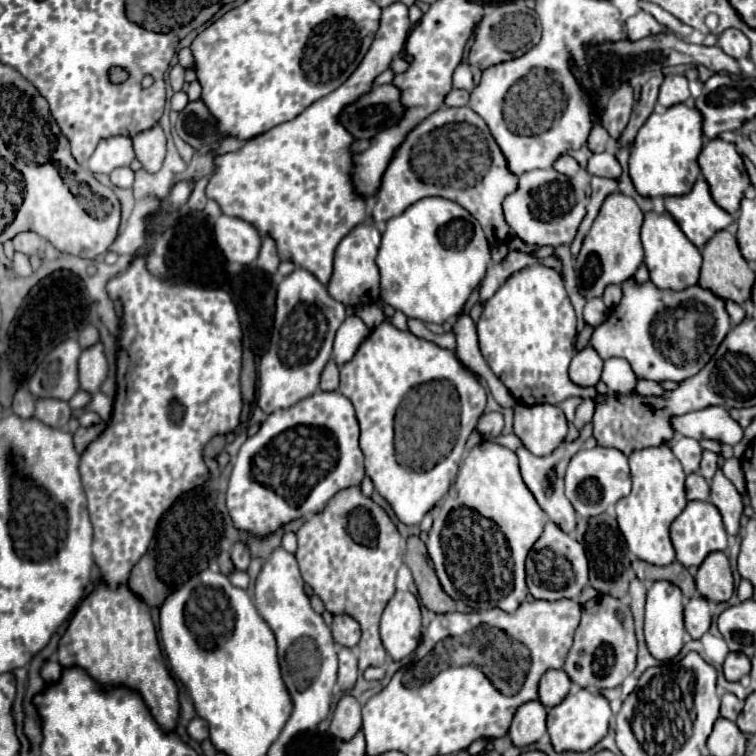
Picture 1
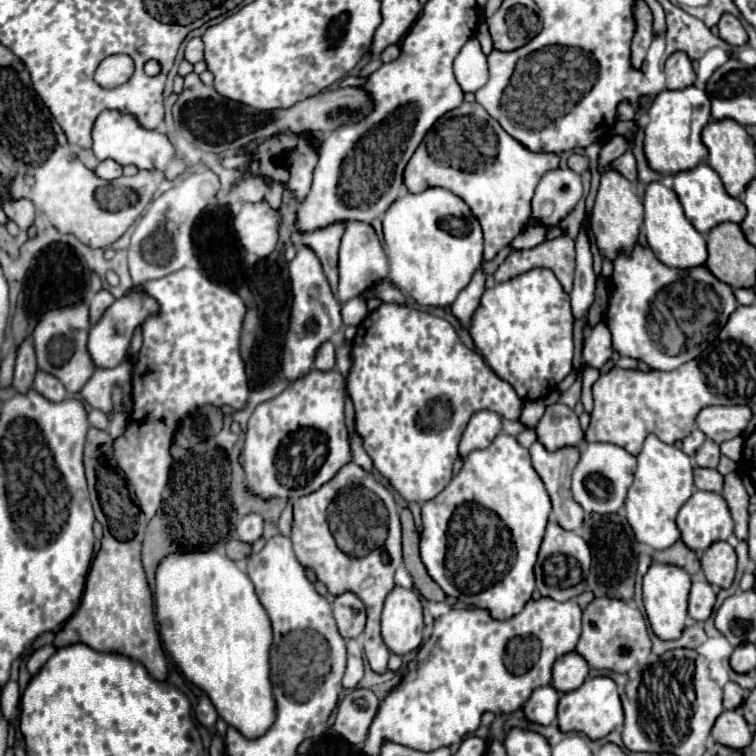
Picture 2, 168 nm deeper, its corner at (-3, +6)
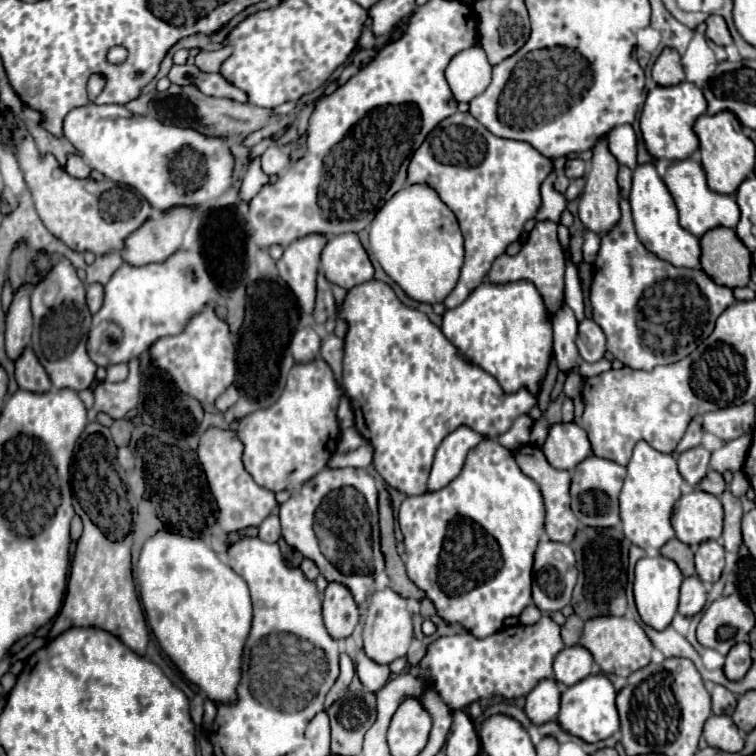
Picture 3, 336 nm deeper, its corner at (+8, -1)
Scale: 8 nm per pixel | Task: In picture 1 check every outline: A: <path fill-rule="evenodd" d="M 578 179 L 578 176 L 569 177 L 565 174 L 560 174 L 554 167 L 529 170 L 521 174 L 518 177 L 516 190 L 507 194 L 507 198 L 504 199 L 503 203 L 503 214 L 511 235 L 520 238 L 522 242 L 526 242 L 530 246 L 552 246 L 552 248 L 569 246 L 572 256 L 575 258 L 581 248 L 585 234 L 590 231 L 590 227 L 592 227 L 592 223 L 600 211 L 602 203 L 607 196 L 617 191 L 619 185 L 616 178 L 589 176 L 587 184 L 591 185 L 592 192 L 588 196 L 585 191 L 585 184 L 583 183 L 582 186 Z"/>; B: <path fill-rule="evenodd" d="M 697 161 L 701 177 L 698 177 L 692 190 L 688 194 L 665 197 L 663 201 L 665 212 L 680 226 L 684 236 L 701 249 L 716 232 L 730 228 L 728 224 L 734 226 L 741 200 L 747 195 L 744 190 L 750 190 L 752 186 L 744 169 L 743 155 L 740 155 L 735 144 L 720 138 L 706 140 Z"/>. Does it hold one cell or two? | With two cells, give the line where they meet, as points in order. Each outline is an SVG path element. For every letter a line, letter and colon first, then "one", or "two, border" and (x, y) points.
A: two, border (589, 196), (586, 203), (586, 212), (577, 227), (570, 246)
B: two, border (701, 177), (706, 182), (711, 197), (723, 209), (735, 216)

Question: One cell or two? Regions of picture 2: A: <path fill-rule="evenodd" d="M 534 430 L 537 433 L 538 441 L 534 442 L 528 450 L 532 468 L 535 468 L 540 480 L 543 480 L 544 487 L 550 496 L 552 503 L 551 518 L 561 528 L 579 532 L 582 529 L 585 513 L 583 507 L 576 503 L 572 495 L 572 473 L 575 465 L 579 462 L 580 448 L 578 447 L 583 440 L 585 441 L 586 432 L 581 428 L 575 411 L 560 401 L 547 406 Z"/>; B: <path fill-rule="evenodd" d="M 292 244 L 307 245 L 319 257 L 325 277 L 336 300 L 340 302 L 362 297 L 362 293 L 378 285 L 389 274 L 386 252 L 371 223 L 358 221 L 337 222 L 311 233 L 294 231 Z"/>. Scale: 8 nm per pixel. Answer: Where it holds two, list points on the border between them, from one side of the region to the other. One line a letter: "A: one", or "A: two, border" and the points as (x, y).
A: two, border (538, 441), (546, 449), (550, 450), (572, 444), (578, 446)
B: two, border (346, 223), (337, 251), (337, 288), (335, 294)

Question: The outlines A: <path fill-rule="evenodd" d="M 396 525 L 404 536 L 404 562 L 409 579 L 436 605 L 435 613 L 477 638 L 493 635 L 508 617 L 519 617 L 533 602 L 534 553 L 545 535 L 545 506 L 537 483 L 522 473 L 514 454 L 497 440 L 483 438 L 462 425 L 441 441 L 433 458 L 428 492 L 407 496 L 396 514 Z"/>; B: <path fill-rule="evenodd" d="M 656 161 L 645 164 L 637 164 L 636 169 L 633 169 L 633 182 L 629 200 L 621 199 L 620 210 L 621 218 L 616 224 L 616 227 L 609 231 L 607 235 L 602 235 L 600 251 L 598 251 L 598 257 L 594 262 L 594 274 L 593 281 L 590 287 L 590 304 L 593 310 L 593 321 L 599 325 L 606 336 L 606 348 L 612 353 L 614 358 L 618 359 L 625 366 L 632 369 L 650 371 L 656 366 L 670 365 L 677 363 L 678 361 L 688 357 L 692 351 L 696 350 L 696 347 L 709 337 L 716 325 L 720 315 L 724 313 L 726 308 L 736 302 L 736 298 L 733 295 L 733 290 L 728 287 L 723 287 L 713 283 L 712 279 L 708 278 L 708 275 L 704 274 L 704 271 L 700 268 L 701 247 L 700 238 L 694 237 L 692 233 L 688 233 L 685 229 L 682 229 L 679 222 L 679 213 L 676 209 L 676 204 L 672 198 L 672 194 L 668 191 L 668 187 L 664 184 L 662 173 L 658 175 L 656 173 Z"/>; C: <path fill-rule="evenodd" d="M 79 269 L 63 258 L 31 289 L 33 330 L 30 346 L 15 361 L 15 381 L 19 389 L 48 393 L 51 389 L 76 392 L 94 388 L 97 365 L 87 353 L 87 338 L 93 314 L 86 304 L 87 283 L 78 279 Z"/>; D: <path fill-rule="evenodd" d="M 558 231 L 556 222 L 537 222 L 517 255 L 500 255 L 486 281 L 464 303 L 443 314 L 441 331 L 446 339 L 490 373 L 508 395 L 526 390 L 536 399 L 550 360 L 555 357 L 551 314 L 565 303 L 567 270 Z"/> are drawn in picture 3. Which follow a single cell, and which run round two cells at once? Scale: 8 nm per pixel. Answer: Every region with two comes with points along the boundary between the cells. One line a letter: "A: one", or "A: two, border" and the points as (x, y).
A: two, border (483, 438), (467, 454), (460, 472), (444, 486), (428, 492)
B: two, border (629, 200), (631, 217), (637, 238), (652, 253), (675, 266), (699, 267)
C: two, border (30, 345), (37, 361), (45, 370), (53, 387)
D: two, border (486, 281), (502, 283), (521, 278), (529, 280), (543, 298), (543, 302), (550, 314)

